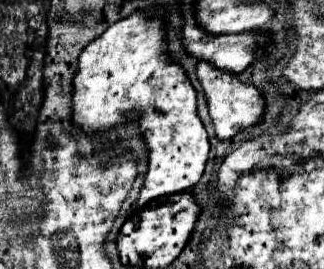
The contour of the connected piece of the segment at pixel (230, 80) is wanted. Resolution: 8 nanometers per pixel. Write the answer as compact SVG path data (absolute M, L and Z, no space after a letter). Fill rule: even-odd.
M206 61L198 63L198 79L206 91L208 109L210 109L210 117L212 117L218 139L232 139L238 131L248 129L250 125L258 125L262 121L264 105L266 105L262 89L248 85L248 83L240 81L236 77L236 73L222 71L222 69L214 67L212 63L206 63Z

